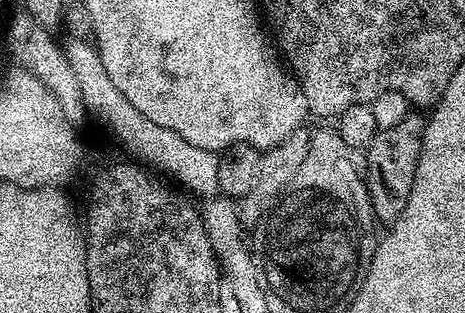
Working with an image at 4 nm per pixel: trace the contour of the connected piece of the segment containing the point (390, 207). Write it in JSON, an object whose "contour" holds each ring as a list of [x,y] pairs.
{"contour":[[[413,110],[410,111],[407,118],[403,118],[403,122],[397,123],[396,126],[391,126],[390,128],[380,129],[377,133],[377,137],[369,143],[367,149],[367,155],[369,155],[369,161],[366,159],[363,164],[363,171],[365,173],[365,179],[369,185],[369,197],[371,198],[371,206],[373,207],[373,215],[382,225],[388,226],[396,220],[397,215],[403,210],[403,206],[407,206],[407,198],[411,198],[411,186],[415,182],[415,170],[417,169],[417,163],[419,162],[419,154],[421,153],[421,143],[425,137],[425,125],[427,123],[426,117],[423,115],[420,116],[420,111]]]}

